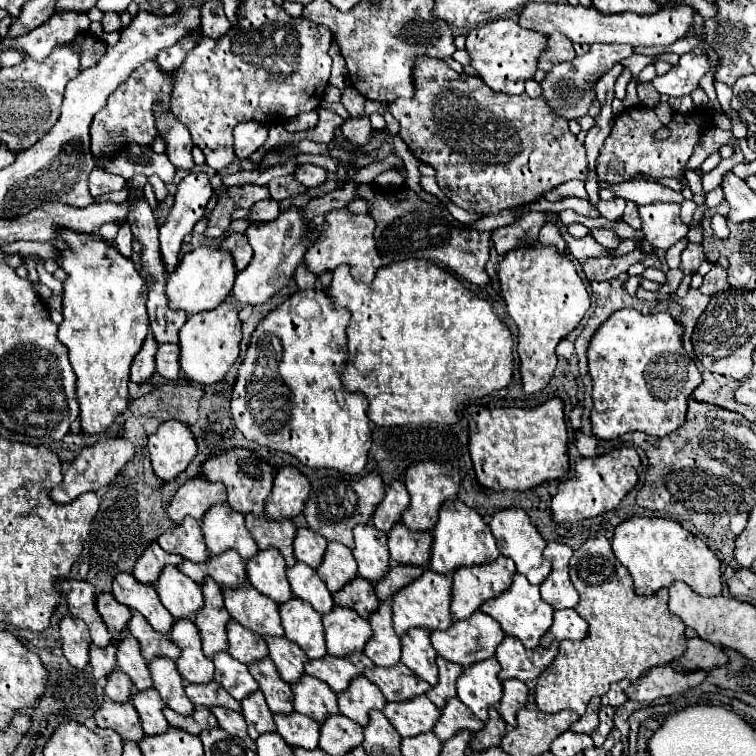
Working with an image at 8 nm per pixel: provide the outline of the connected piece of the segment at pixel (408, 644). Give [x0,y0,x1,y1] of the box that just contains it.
[402,627,438,685]

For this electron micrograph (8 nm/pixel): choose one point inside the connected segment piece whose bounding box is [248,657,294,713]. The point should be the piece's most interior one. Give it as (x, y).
(278, 695)

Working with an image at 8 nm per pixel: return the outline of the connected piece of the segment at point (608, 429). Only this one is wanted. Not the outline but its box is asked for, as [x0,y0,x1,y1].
[588,309,702,439]

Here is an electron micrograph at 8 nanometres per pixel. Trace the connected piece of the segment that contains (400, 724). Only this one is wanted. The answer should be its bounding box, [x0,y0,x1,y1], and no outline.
[382,695,440,737]

